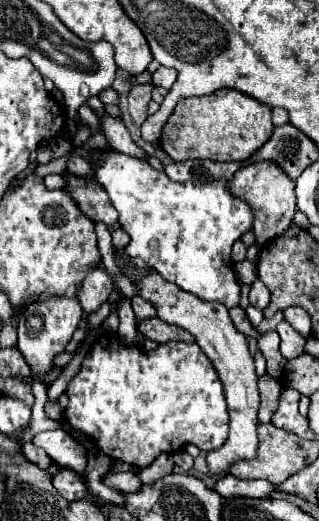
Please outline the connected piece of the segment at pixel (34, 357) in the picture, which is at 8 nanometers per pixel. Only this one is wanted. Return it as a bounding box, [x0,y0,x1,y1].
[16,298,82,442]

